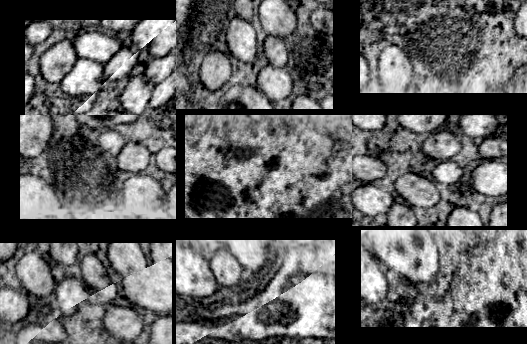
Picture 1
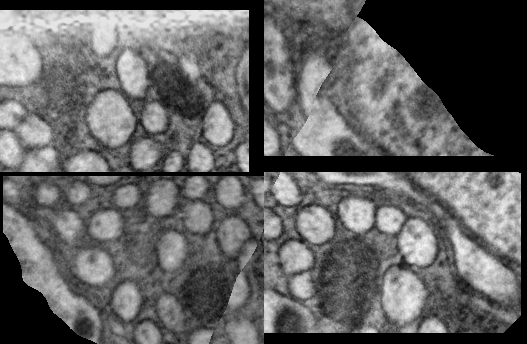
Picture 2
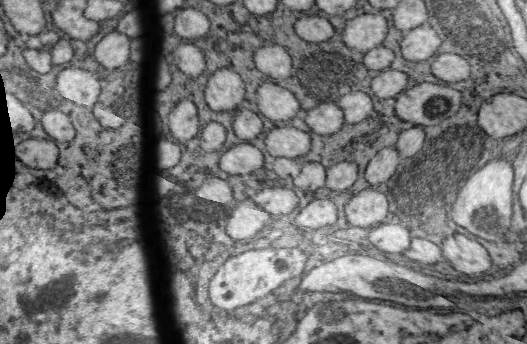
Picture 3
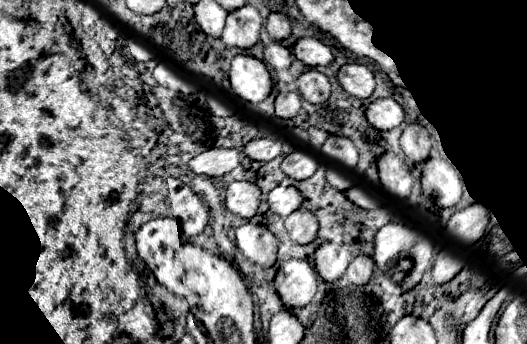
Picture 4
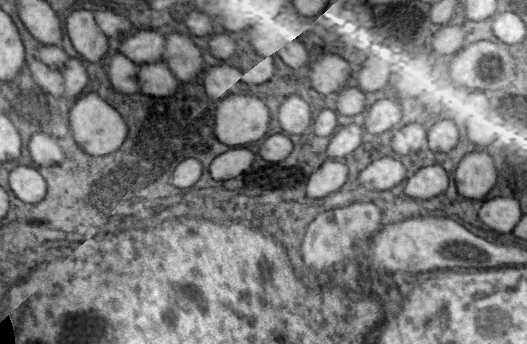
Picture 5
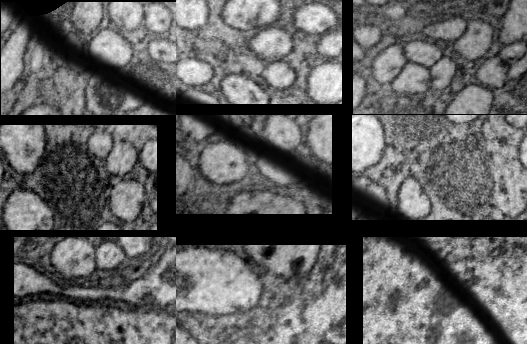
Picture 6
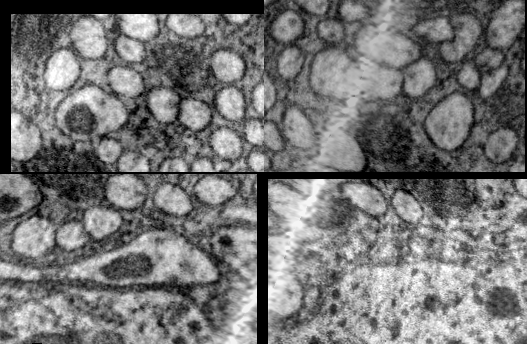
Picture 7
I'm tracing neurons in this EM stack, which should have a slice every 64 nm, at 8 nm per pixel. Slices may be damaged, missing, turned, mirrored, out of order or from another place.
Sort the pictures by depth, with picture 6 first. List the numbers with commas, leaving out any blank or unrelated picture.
6, 1, 2, 5, 4, 7, 3

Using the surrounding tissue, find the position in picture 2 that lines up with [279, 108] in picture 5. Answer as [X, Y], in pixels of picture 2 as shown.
[131, 152]

